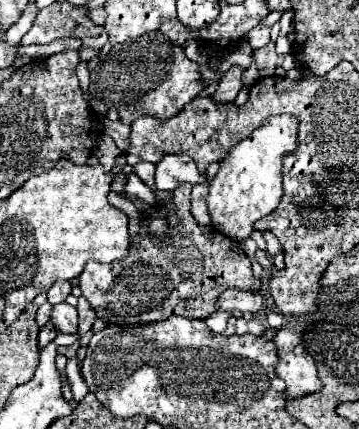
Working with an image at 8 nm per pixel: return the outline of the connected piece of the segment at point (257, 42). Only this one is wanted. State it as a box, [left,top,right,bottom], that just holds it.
[247,23,269,49]

